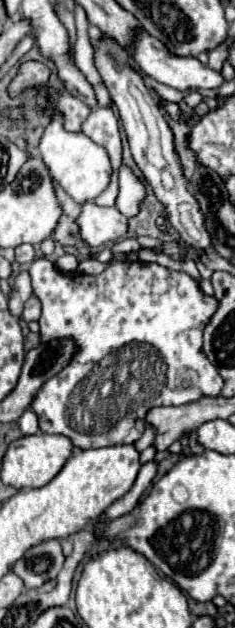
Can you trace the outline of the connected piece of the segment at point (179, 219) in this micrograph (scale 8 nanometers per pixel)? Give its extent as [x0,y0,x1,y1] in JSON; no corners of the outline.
[93,37,209,249]

